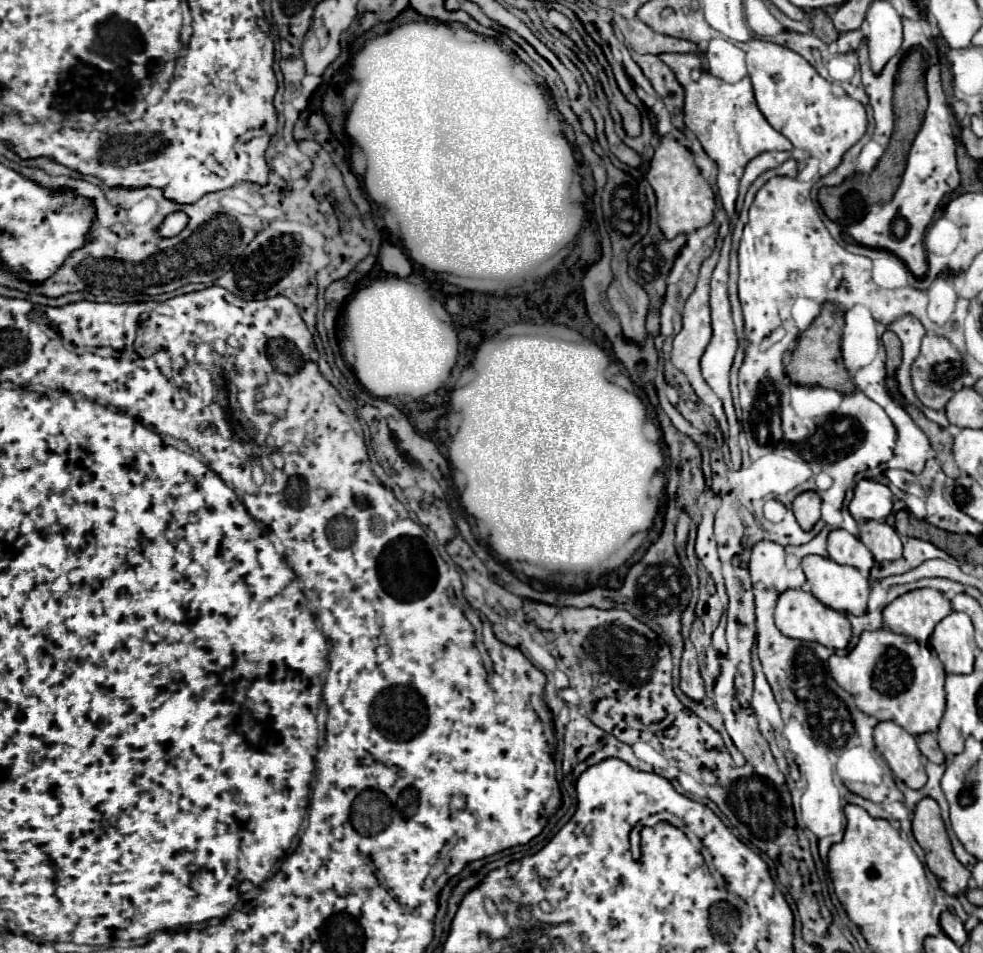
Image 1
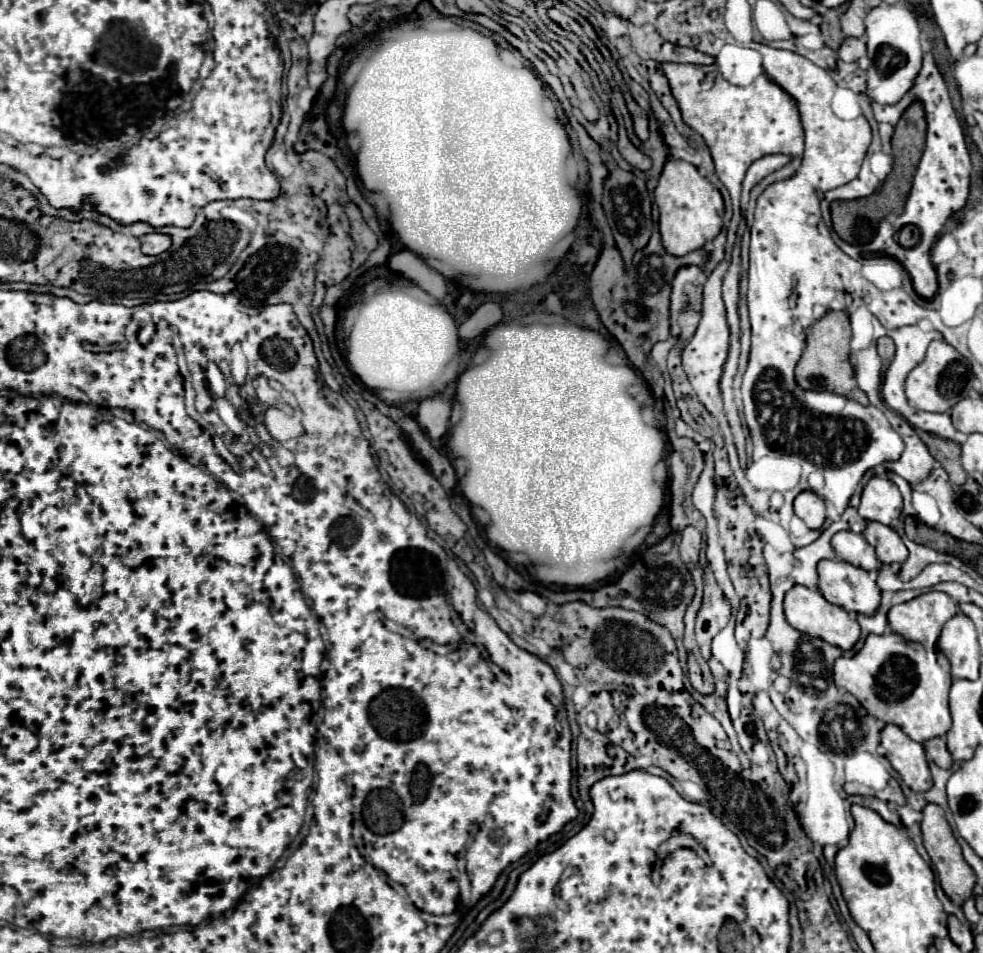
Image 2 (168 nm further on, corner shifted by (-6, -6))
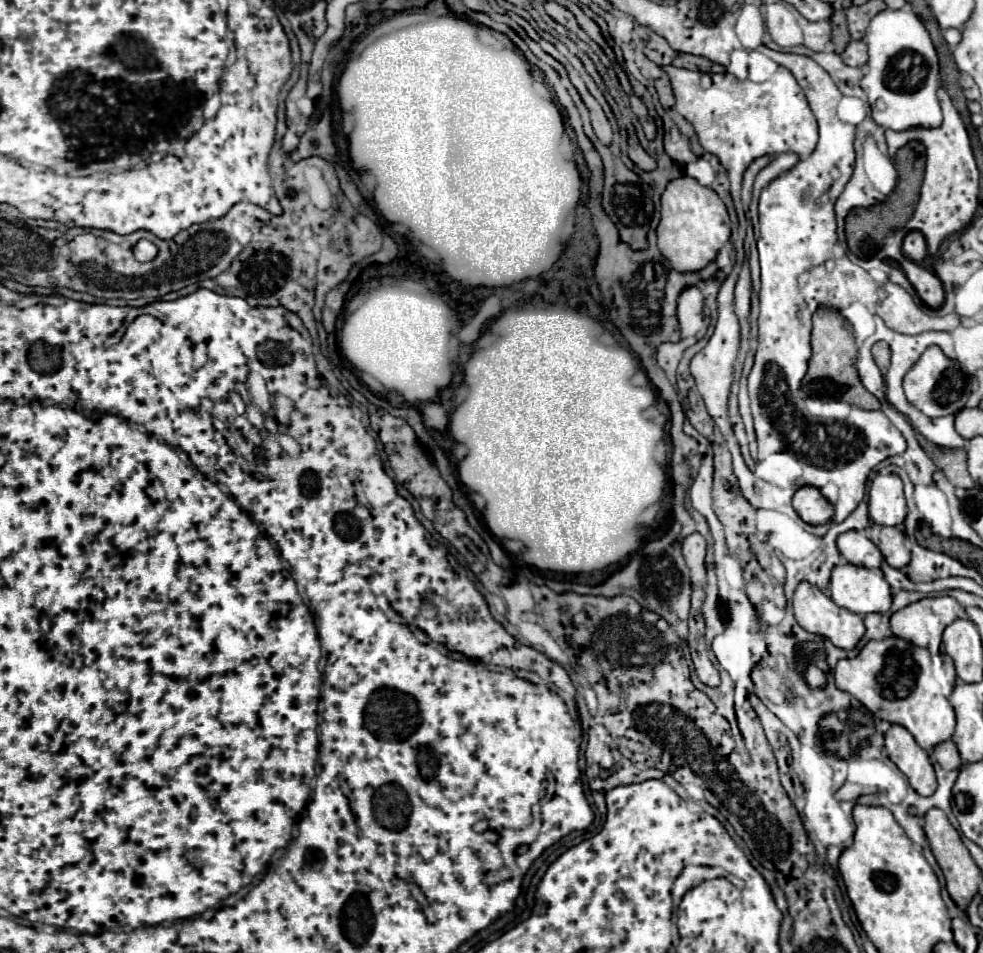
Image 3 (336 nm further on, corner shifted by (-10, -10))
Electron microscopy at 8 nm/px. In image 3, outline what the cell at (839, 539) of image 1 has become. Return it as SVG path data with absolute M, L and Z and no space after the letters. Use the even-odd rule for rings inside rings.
M847 531L839 535L837 549L845 557L845 561L851 565L859 565L867 569L881 567L881 561L883 561L881 551L871 543L871 539L867 539L865 535L857 531Z

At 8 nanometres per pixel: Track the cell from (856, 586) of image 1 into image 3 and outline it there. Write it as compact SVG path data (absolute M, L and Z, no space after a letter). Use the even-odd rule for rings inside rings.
M837 565L831 571L829 593L839 607L859 615L887 613L891 607L889 583L881 571L867 567Z

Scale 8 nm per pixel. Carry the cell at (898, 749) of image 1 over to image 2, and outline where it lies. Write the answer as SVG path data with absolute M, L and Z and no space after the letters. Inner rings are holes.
M885 725L881 731L881 745L887 751L885 757L891 761L893 769L901 775L907 787L919 793L931 789L933 779L921 743L909 739L899 727Z

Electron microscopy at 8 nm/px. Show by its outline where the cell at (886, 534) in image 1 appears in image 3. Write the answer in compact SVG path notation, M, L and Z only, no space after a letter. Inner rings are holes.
M871 525L865 529L865 535L879 547L885 561L901 569L911 561L911 553L905 545L905 537L897 527L883 527L883 525Z

